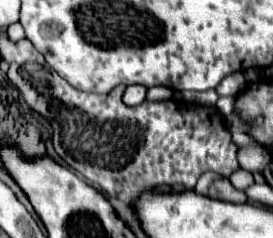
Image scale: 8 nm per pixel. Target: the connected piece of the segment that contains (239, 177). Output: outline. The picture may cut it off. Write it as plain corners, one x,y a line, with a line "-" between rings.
234,170
234,172
230,174
230,182
232,182
232,186
236,186
238,190
244,190
244,188
248,188
248,186
254,182
254,178
252,178
252,174
246,172
246,170

